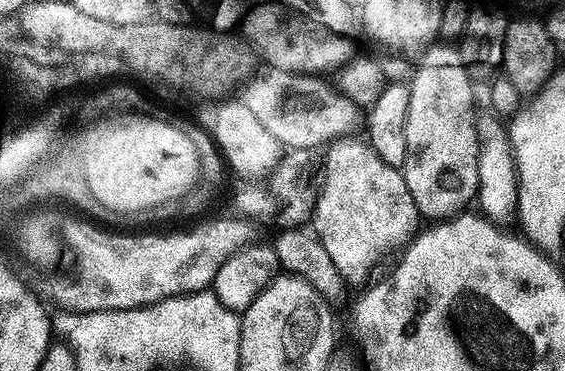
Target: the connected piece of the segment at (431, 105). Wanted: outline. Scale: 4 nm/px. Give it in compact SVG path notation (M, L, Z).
M457 61L425 63L414 73L413 79L408 80L411 105L407 105L407 157L399 170L407 181L407 190L411 193L411 201L415 201L418 216L425 218L426 215L429 221L460 215L478 198L480 149L476 123L479 111L473 108L473 83L468 73Z

